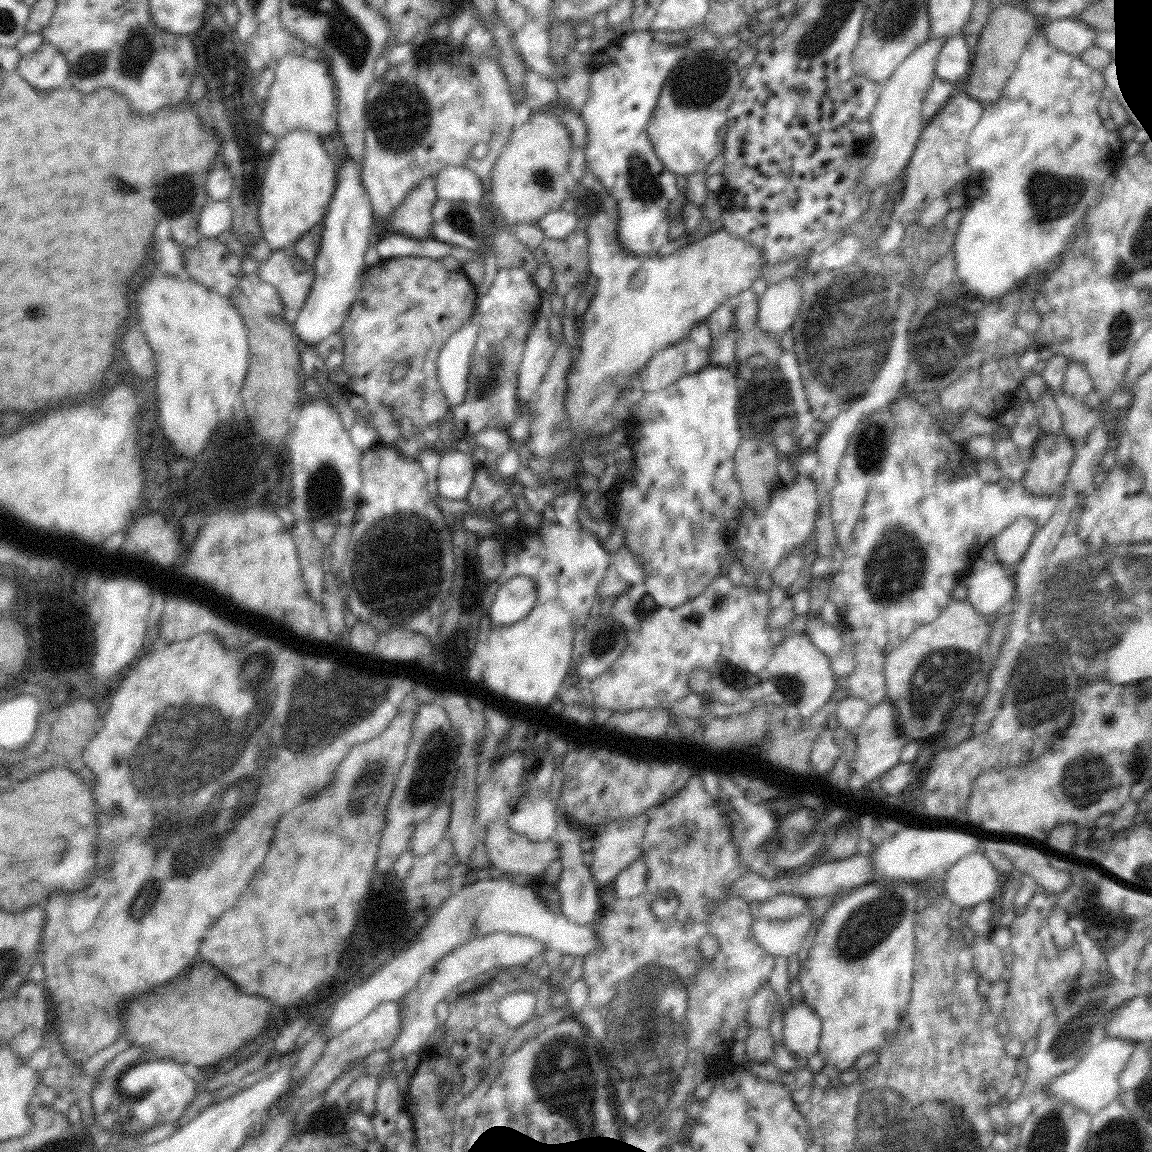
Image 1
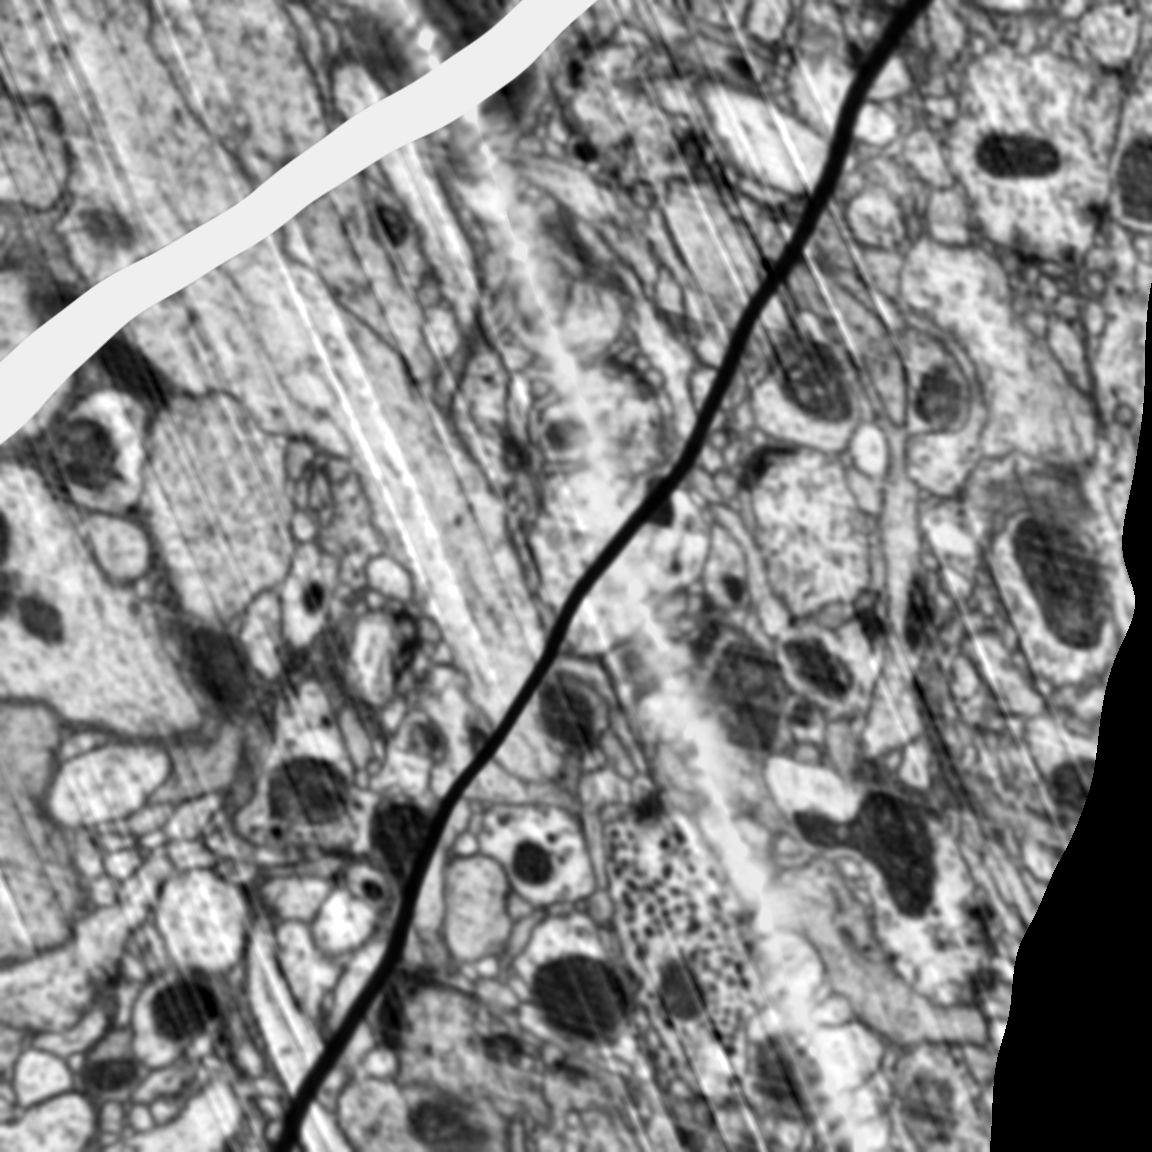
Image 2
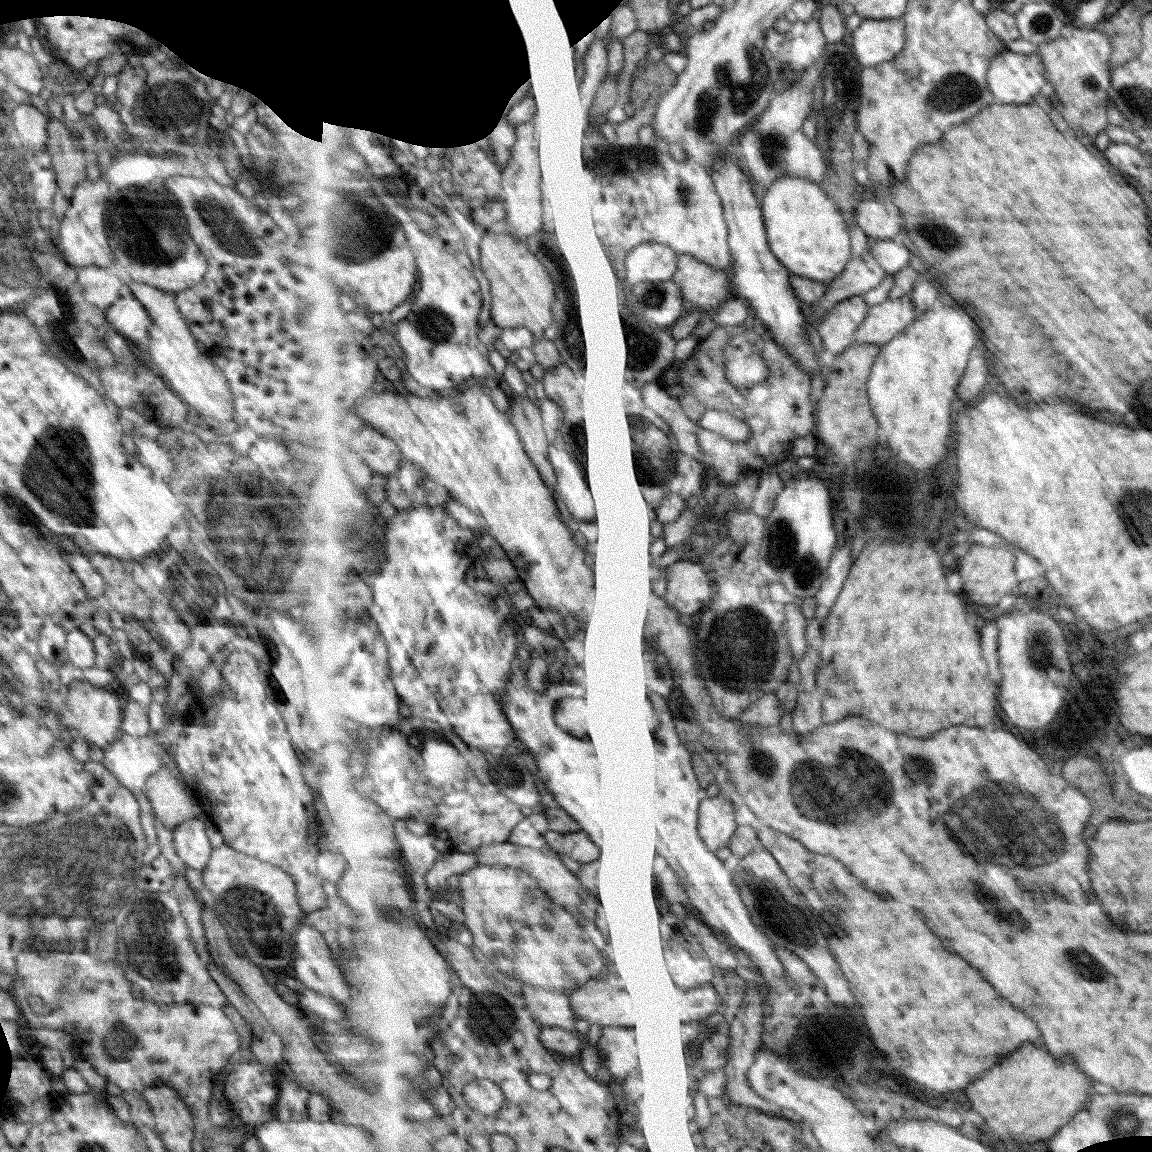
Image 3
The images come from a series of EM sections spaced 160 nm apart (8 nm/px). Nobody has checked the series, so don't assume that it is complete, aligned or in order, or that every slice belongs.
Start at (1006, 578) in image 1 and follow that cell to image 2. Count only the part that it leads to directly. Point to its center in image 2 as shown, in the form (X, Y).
(869, 450)

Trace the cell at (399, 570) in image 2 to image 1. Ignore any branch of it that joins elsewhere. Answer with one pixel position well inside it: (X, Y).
(455, 476)

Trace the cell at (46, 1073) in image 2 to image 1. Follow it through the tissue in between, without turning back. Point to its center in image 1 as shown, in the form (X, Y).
(178, 7)

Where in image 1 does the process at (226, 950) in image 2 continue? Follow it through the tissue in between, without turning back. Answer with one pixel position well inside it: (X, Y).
(298, 180)

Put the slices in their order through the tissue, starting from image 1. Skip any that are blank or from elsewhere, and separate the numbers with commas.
1, 3, 2

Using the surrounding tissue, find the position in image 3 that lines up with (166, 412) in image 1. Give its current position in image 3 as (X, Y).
(954, 450)

